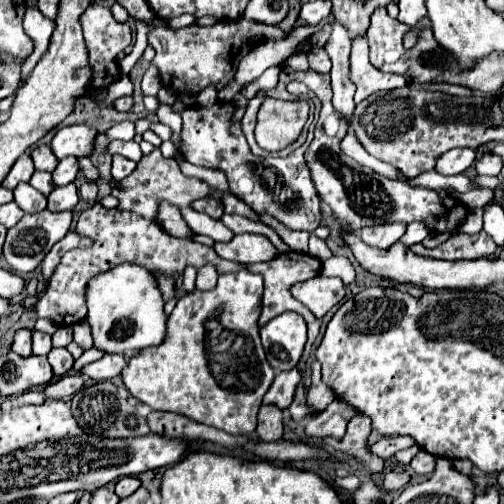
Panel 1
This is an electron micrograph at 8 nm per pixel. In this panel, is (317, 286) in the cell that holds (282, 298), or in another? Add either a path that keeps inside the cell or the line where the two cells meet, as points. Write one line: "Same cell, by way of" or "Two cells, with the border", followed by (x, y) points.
Two cells, with the border (320, 274), (307, 281), (296, 283), (291, 288), (291, 292), (300, 303), (308, 307), (321, 320)

